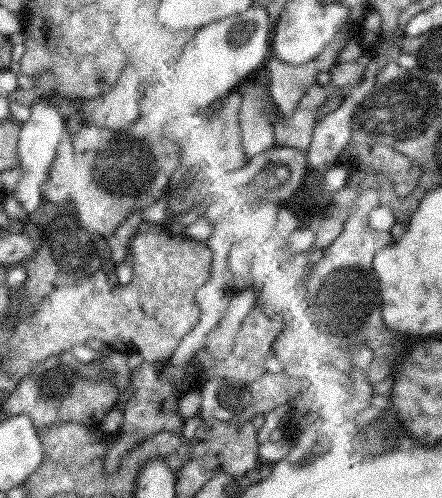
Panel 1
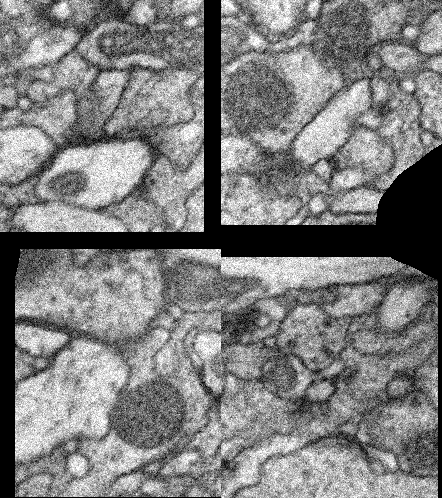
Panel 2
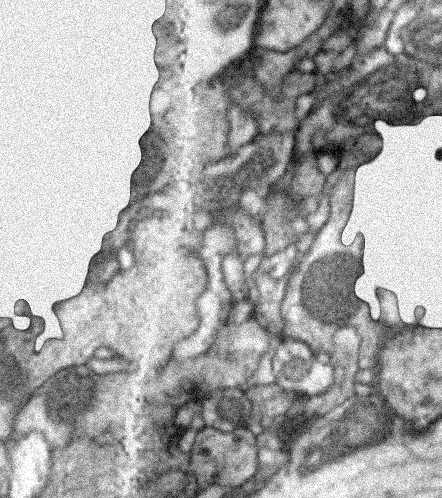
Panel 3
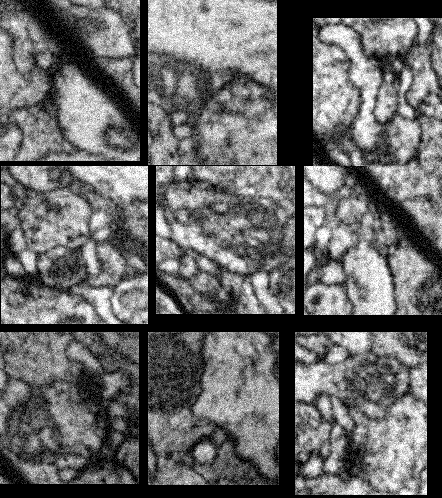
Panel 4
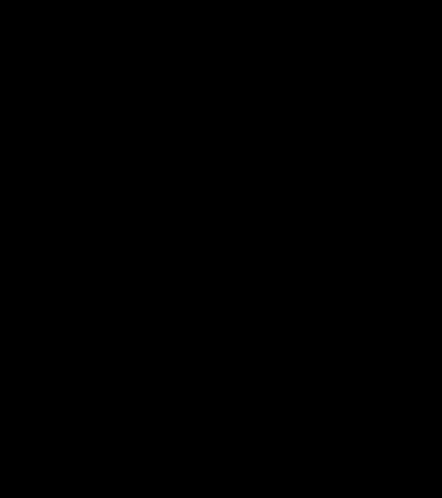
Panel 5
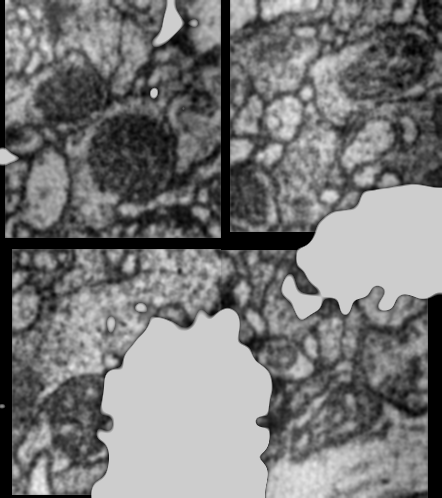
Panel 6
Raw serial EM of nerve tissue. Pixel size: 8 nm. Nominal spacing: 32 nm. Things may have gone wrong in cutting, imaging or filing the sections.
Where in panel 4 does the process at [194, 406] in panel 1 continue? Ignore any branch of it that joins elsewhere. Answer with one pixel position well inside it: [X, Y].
[14, 267]

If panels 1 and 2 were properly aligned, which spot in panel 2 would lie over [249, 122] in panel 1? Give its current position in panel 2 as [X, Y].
[108, 102]

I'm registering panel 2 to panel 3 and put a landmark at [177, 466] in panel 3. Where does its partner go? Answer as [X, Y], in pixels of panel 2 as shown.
[355, 351]

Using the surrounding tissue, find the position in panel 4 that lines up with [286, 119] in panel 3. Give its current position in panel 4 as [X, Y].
[124, 67]

